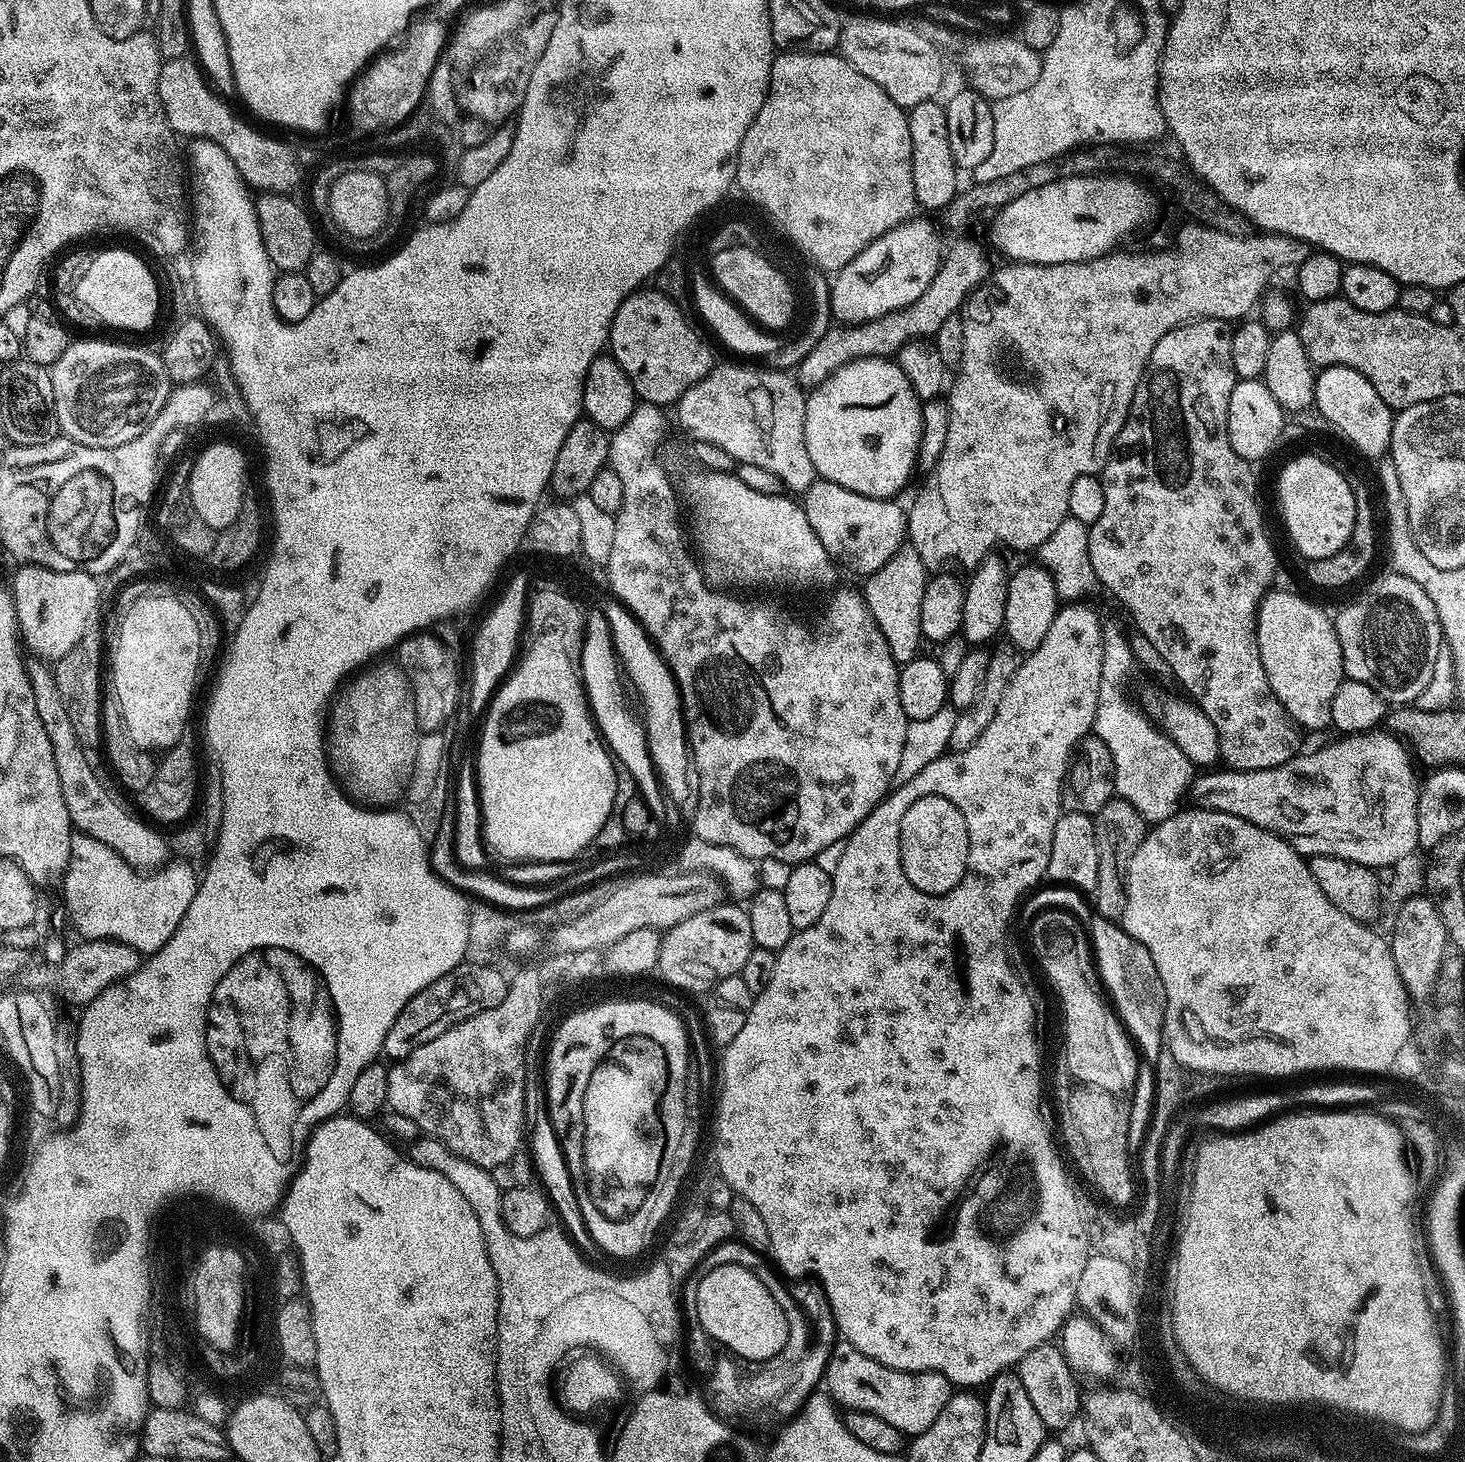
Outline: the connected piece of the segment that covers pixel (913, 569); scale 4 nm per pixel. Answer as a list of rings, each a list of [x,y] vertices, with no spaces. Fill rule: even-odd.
[[[902,546],[892,555],[890,562],[873,572],[863,581],[862,595],[878,630],[882,630],[882,638],[886,638],[886,646],[890,646],[890,654],[897,665],[909,664],[921,655],[922,641],[922,594],[930,579],[929,569],[924,567],[918,550],[910,546]]]

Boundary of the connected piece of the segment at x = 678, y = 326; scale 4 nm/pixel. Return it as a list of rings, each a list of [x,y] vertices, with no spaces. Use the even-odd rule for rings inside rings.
[[[637,290],[618,306],[612,319],[607,347],[626,370],[637,397],[646,404],[672,406],[694,382],[714,367],[708,344],[688,325],[686,312],[657,290]]]

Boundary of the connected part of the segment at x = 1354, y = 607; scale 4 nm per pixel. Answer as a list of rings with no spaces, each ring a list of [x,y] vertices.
[[[1391,570],[1385,576],[1372,580],[1368,589],[1353,604],[1348,604],[1340,613],[1335,613],[1334,623],[1338,642],[1342,646],[1342,662],[1347,679],[1366,682],[1370,690],[1377,692],[1382,699],[1392,706],[1408,706],[1428,688],[1432,675],[1436,672],[1436,659],[1442,656],[1442,633],[1434,602],[1418,586],[1402,574]]]

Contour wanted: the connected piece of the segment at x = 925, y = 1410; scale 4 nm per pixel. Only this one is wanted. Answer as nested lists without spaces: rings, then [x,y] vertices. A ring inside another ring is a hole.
[[[837,1342],[828,1359],[823,1383],[828,1384],[827,1395],[841,1409],[876,1415],[896,1426],[905,1437],[917,1436],[934,1418],[942,1414],[942,1406],[950,1402],[954,1386],[937,1372],[903,1372],[890,1366],[882,1366],[874,1358],[859,1352],[847,1342]]]

